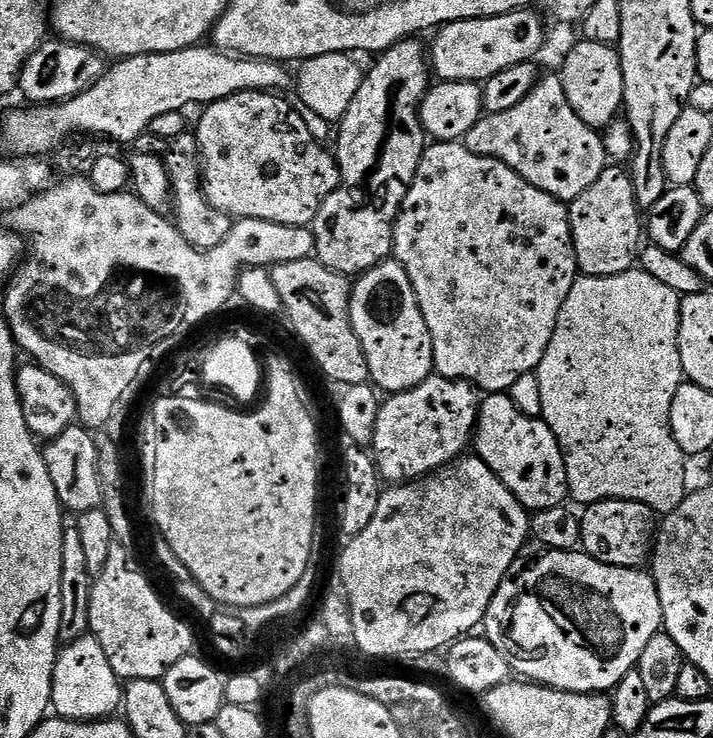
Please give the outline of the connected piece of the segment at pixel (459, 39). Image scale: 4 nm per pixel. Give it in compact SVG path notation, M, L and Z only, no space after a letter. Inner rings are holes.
M517 10L478 20L456 20L443 25L435 36L432 48L430 44L430 64L441 81L483 82L510 66L531 61L544 44L544 24L532 10Z

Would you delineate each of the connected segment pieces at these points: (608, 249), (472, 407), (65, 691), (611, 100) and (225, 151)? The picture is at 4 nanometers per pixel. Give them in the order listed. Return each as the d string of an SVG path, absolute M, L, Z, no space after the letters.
M623 167L605 168L590 190L582 190L582 194L568 204L576 266L586 276L606 278L631 272L642 248L642 209L636 202L631 175L620 168Z
M433 374L418 386L387 399L381 403L370 445L381 481L395 486L417 480L465 455L464 447L469 447L476 430L478 411L478 392L472 385Z
M90 634L57 651L56 665L52 670L52 703L55 715L65 720L103 720L111 717L112 712L122 704L122 681L114 674L102 646Z
M581 39L564 60L562 79L566 98L574 114L597 130L604 130L621 115L624 102L624 83L620 53L613 45L598 44Z
M235 92L233 96L227 96L225 100L215 100L207 105L200 116L200 121L194 127L196 146L200 163L202 165L202 183L204 186L204 196L218 210L222 210L227 216L239 218L241 220L265 220L266 222L278 222L282 226L298 226L306 228L315 220L318 210L326 202L326 198L340 184L340 167L336 165L335 155L328 152L316 141L314 133L308 129L308 124L283 100L283 95L267 92Z

